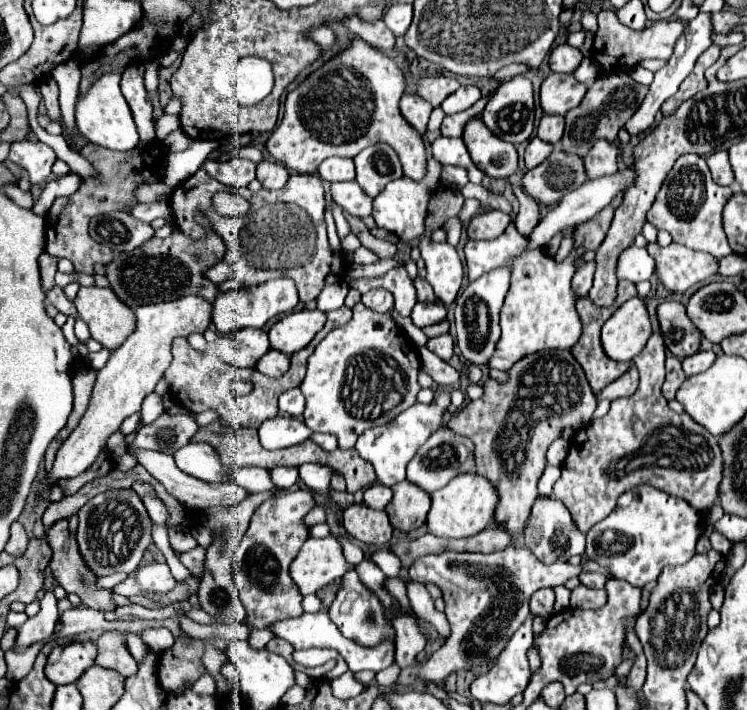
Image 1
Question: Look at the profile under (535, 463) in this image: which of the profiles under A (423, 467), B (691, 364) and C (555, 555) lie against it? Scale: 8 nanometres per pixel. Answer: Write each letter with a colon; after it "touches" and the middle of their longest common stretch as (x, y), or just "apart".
A: touches (468, 439)
B: apart
C: touches (528, 518)

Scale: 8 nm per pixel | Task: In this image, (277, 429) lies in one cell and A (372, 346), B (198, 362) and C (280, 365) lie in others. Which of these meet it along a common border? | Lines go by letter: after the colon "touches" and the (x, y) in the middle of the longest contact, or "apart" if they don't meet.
A: touches (308, 427)
B: touches (266, 419)
C: apart

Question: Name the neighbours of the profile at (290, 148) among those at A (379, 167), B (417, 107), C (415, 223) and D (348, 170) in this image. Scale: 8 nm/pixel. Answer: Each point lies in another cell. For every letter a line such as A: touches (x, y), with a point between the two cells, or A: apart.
A: touches (390, 147)
B: touches (406, 119)
C: touches (424, 173)
D: touches (332, 156)

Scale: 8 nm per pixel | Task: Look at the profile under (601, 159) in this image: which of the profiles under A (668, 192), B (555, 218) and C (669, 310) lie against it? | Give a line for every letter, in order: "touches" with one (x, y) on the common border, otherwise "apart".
A: apart
B: touches (602, 176)
C: apart

